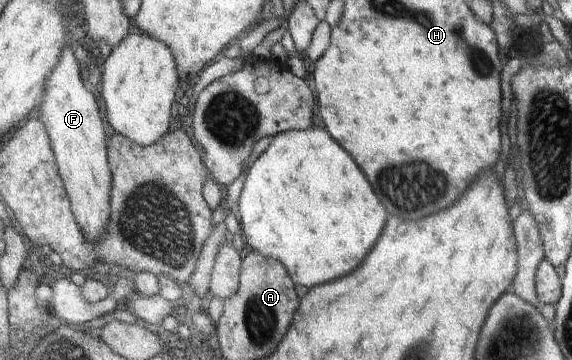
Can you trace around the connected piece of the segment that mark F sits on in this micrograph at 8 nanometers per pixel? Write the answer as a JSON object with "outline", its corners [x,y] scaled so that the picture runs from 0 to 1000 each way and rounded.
{"outline":[[[122,125],[114,131],[107,169],[79,242],[79,275],[70,311],[86,364],[93,419],[98,422],[105,486],[114,497],[114,519],[128,564],[128,592],[149,642],[149,664],[159,694],[170,694],[182,675],[189,658],[191,619],[196,617],[191,386],[173,303],[166,264],[145,236],[142,181],[131,164],[131,144]]]}

